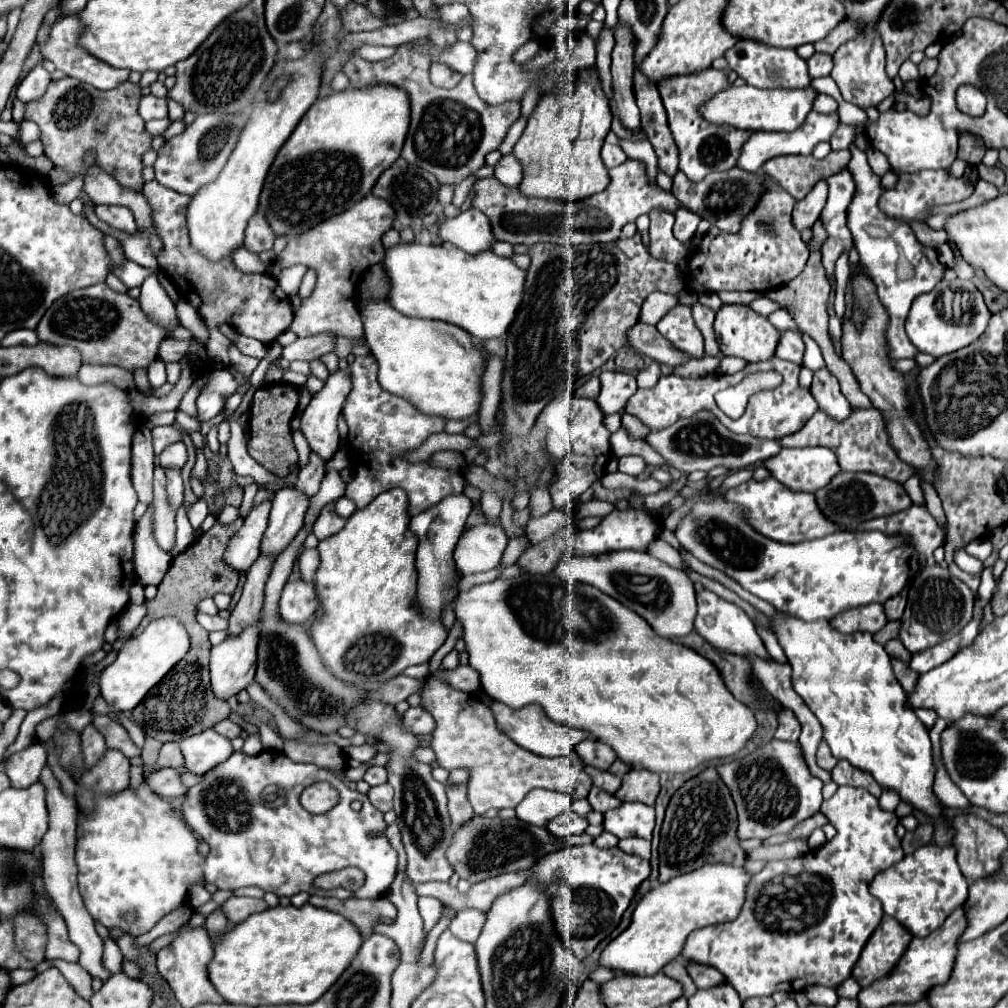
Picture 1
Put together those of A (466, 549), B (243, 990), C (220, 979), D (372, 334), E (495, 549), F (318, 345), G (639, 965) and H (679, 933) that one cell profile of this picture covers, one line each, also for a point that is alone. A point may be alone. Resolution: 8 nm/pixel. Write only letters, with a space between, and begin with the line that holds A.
A E
B C
D
F
G H

